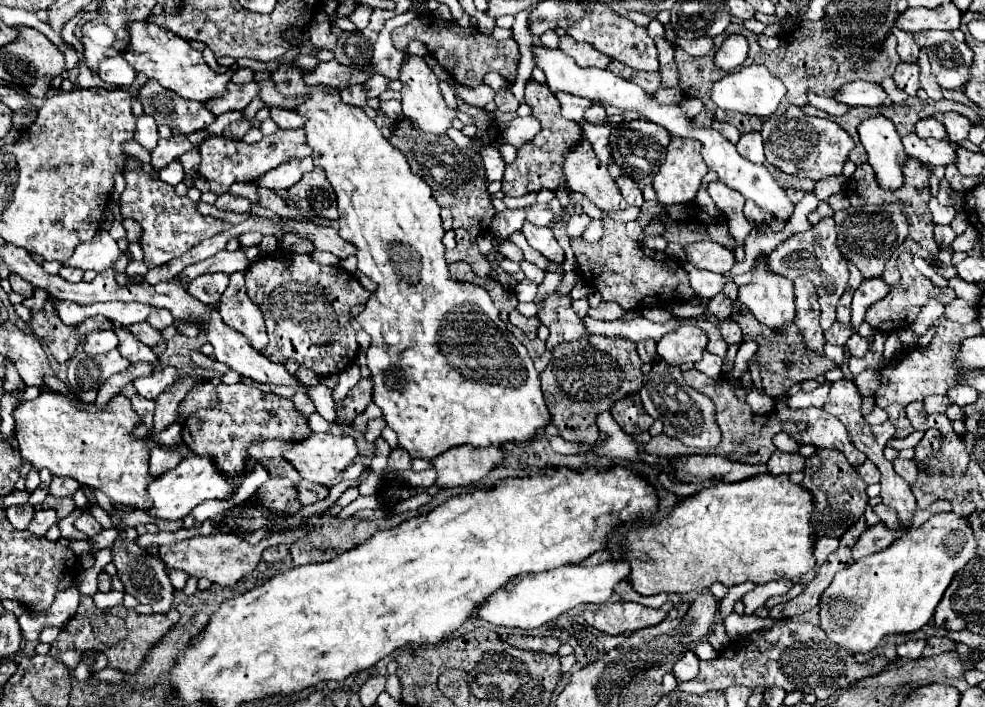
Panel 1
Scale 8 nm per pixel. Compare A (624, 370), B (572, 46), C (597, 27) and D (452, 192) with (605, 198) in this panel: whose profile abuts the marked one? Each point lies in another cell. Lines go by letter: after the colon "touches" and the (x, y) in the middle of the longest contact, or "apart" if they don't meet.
A: apart
B: apart
C: apart
D: apart

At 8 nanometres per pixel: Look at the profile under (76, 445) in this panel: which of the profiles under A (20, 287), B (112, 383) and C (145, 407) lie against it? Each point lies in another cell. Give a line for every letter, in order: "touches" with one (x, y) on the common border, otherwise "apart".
A: apart
B: touches (106, 404)
C: touches (134, 411)

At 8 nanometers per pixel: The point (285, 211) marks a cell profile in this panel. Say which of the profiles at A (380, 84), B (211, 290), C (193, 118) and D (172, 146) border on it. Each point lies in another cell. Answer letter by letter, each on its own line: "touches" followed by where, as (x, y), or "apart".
A: apart
B: apart
C: apart
D: apart

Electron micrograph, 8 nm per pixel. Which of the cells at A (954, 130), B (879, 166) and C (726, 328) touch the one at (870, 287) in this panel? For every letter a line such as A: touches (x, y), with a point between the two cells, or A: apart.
A: apart
B: apart
C: apart

